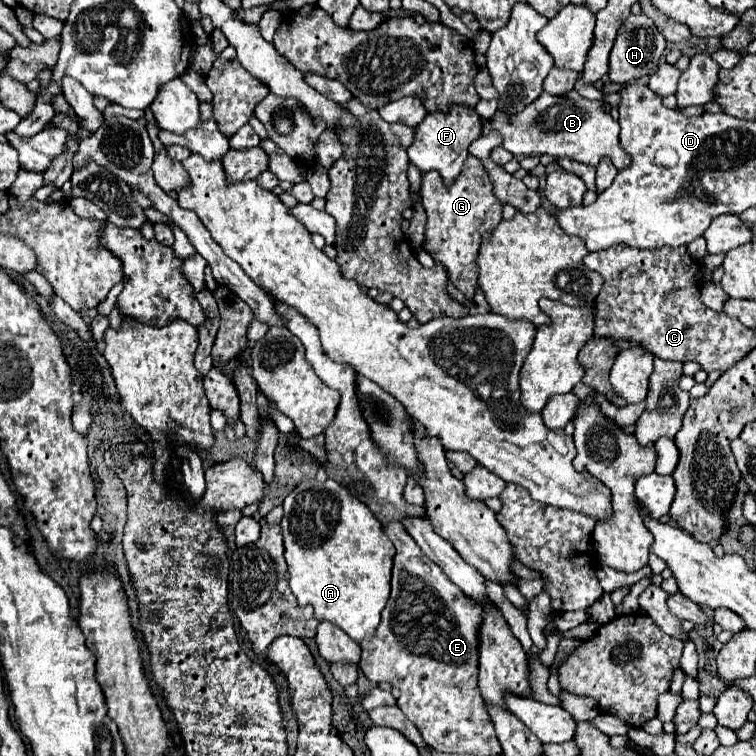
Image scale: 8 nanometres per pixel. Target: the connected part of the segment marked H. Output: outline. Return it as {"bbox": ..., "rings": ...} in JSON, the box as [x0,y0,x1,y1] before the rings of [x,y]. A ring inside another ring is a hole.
{"bbox":[610,14,666,84],"rings":[[[630,14],[622,28],[618,30],[618,36],[614,40],[614,48],[610,52],[610,80],[616,84],[628,84],[634,80],[640,80],[642,76],[648,76],[660,62],[662,52],[666,50],[666,38],[654,28],[654,22],[646,14]]]}

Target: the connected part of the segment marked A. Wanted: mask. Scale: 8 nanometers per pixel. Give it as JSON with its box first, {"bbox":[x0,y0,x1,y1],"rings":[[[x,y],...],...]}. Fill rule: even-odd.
{"bbox":[282,480,394,642],"rings":[[[304,480],[300,482],[286,498],[284,498],[284,518],[282,518],[282,534],[284,534],[284,558],[288,562],[288,574],[290,574],[290,590],[296,596],[300,606],[310,604],[314,608],[314,616],[318,620],[328,620],[332,624],[336,624],[338,628],[342,628],[354,642],[362,642],[362,640],[370,640],[370,636],[374,636],[378,624],[380,624],[380,614],[382,608],[386,606],[386,600],[390,596],[390,572],[392,572],[392,558],[394,558],[394,544],[390,542],[390,538],[384,534],[382,524],[378,524],[378,520],[374,520],[374,512],[370,512],[370,508],[366,508],[366,504],[362,504],[360,500],[352,498],[346,488],[342,488],[342,484],[334,484],[334,480]]]}

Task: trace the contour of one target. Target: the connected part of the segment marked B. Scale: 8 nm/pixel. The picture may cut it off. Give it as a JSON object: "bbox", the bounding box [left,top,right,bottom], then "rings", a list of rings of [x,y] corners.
{"bbox":[480,90,630,170],"rings":[[[576,90],[566,96],[552,96],[542,92],[538,100],[534,100],[514,116],[508,116],[506,112],[498,110],[494,114],[494,120],[480,118],[480,122],[482,136],[486,132],[498,132],[502,136],[502,146],[514,156],[550,154],[556,158],[570,158],[592,166],[596,166],[602,156],[608,156],[618,170],[630,164],[628,154],[618,144],[618,122],[610,114],[602,112],[600,102],[582,98]]]}

